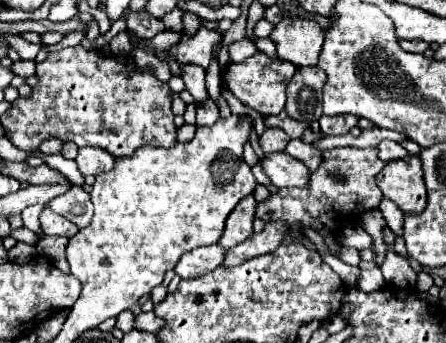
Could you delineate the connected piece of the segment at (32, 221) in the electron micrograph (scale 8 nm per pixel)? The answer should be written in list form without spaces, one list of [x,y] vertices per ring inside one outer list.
[[[29,206],[27,210],[23,210],[21,218],[23,218],[23,224],[25,228],[33,230],[33,232],[41,232],[41,226],[39,226],[39,214],[41,214],[43,206]]]

